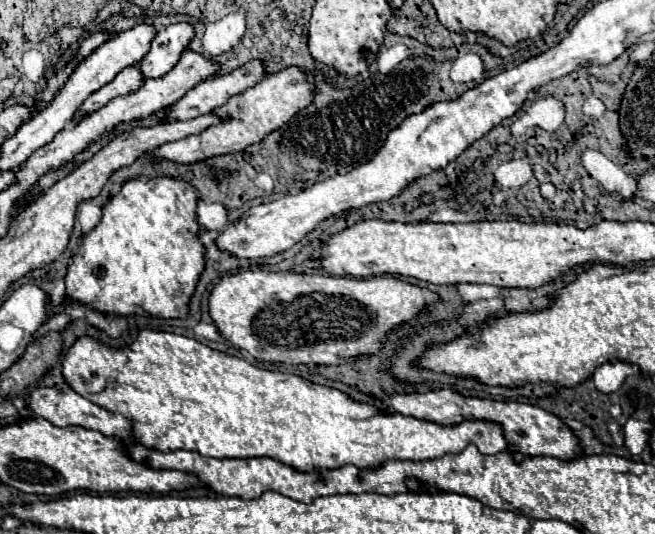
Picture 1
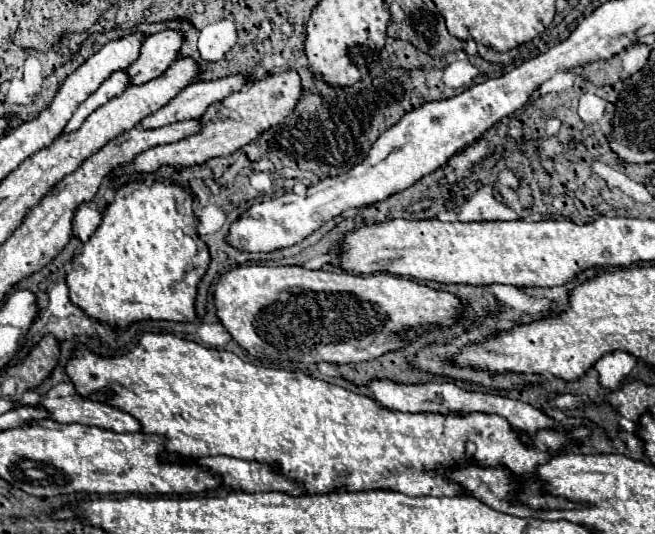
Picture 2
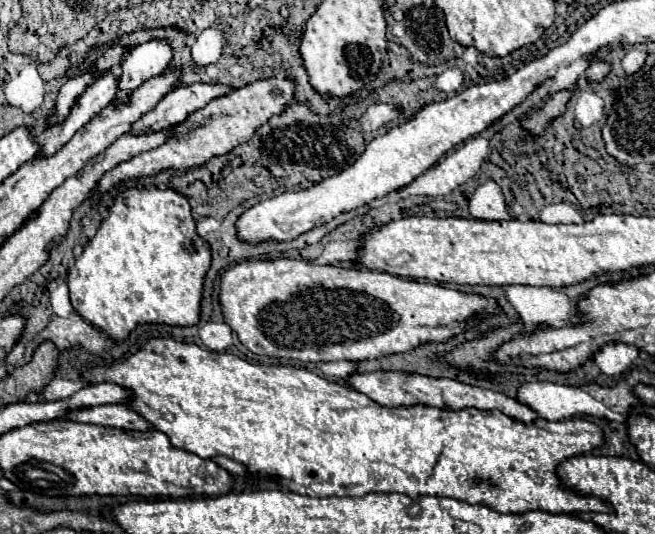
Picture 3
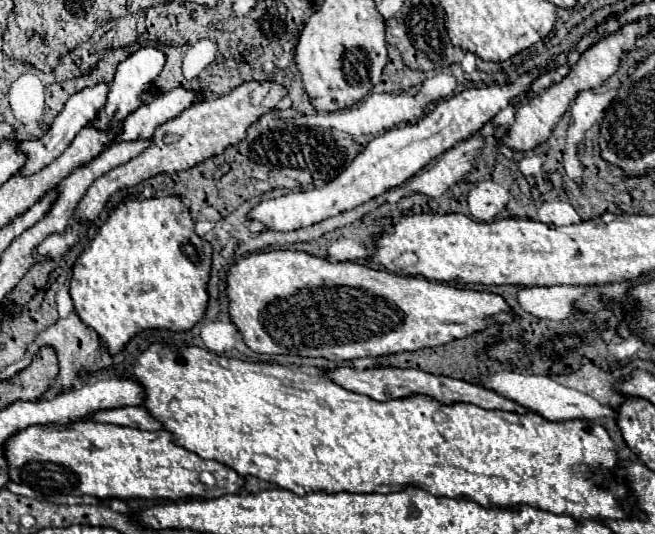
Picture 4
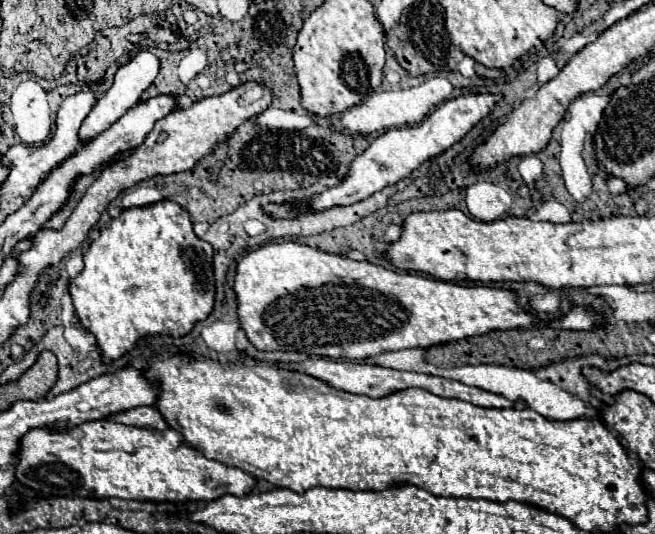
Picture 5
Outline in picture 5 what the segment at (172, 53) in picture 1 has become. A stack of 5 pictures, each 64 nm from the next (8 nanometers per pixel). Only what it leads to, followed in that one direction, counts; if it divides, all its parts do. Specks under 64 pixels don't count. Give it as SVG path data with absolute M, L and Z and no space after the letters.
M150 50L138 52L130 62L126 62L124 66L120 66L118 72L116 72L116 76L114 76L114 84L110 86L110 90L106 90L102 98L98 98L96 106L92 108L92 112L88 114L88 118L82 122L82 126L80 126L80 140L92 140L92 138L96 138L104 130L108 130L116 120L120 120L130 108L134 108L140 102L140 96L144 94L144 90L158 76L158 70L160 70L160 58L156 54L152 54Z

